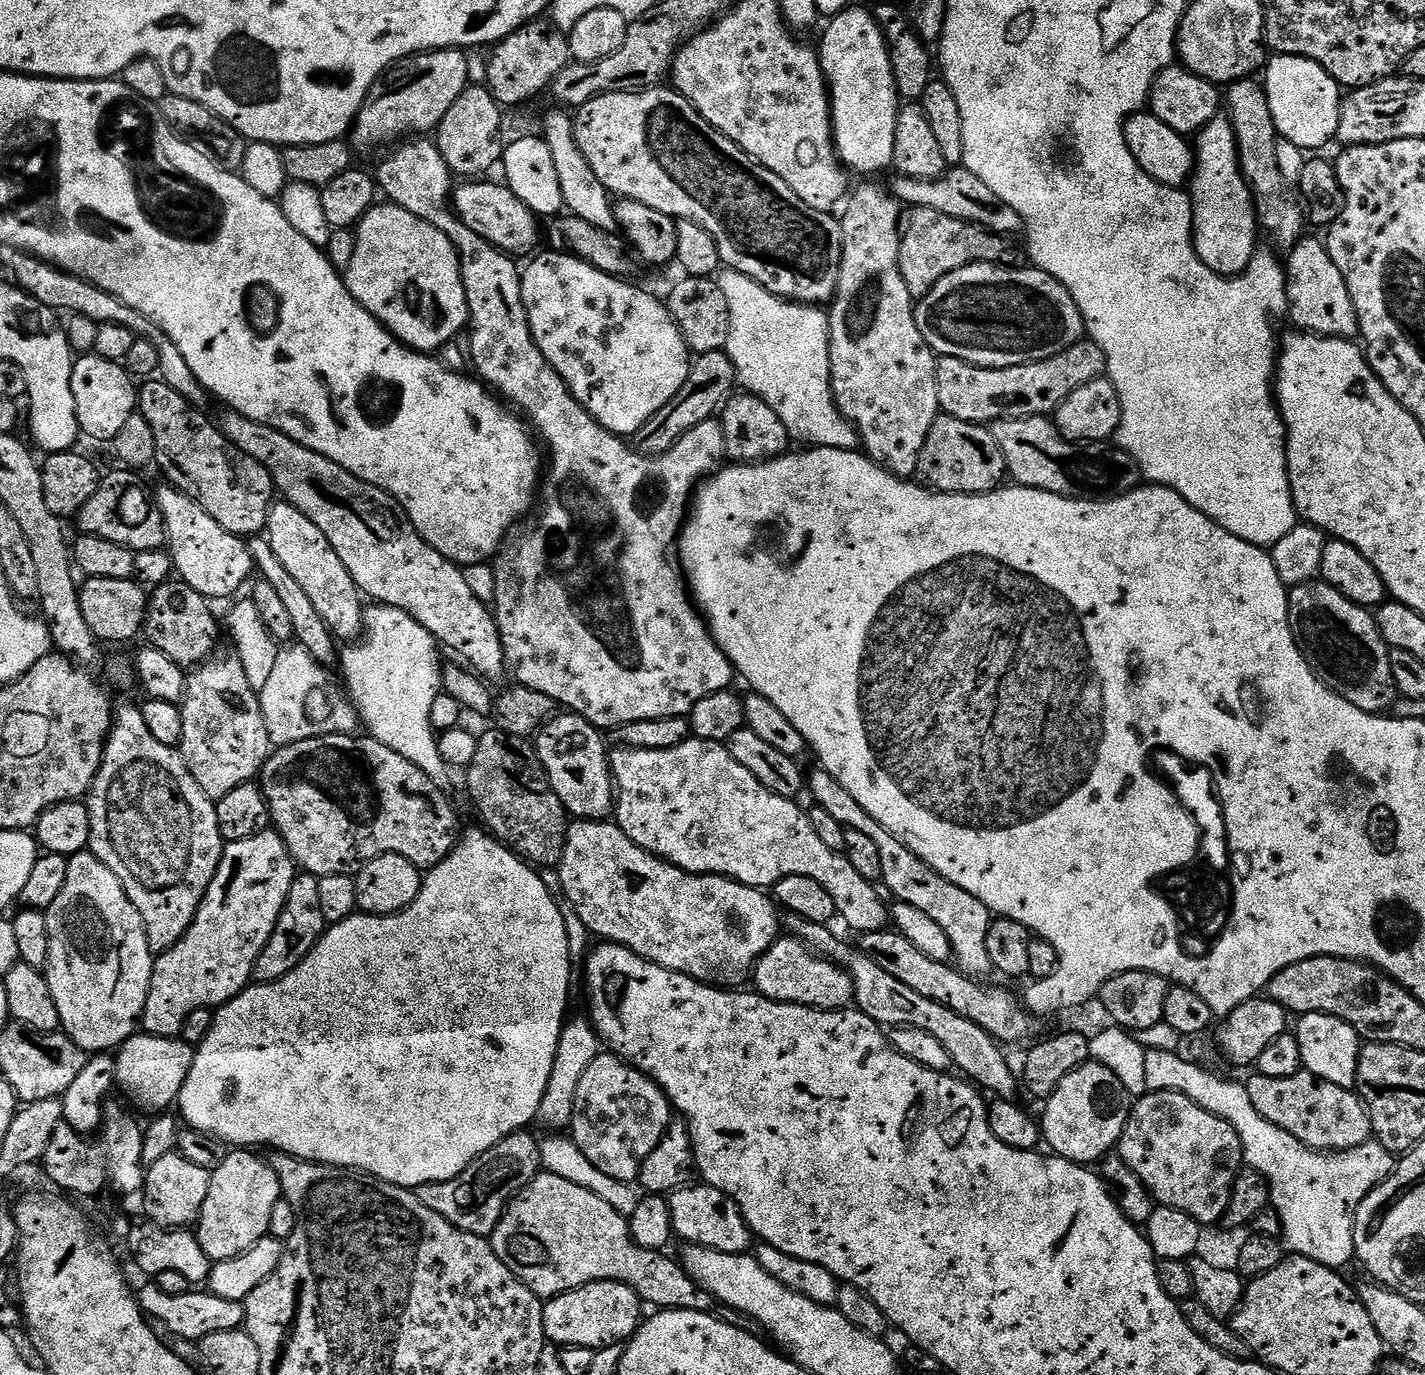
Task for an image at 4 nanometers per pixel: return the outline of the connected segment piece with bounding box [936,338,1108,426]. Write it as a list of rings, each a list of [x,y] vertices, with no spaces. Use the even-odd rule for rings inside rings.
[[[1091,338],[1079,340],[1062,354],[1054,354],[1054,358],[1009,368],[980,368],[953,356],[942,356],[936,361],[938,402],[943,415],[985,426],[1007,416],[1051,417],[1074,390],[1101,379],[1107,370],[1106,354]]]

